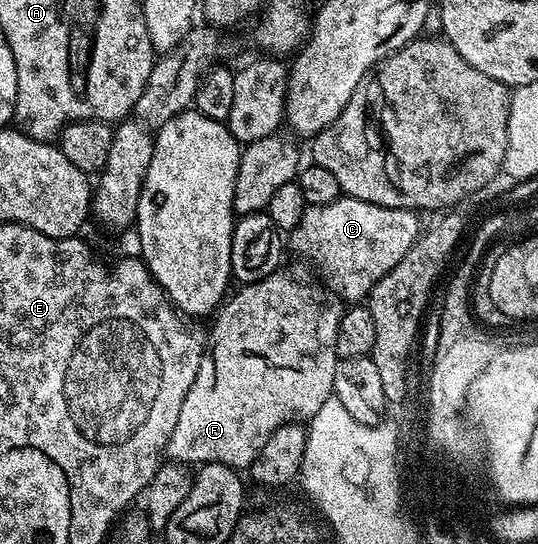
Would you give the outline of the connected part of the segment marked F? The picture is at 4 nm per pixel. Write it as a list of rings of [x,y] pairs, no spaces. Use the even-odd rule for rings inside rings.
[[[277,271],[261,281],[240,285],[237,293],[233,292],[221,304],[214,317],[216,322],[206,333],[202,367],[198,367],[198,375],[194,375],[194,383],[186,391],[182,411],[178,411],[178,423],[170,431],[166,450],[169,462],[189,467],[222,463],[237,471],[247,470],[278,426],[293,419],[311,419],[318,407],[332,396],[338,360],[336,336],[345,306],[331,289],[320,287],[316,293],[310,282],[299,281],[284,272]]]

